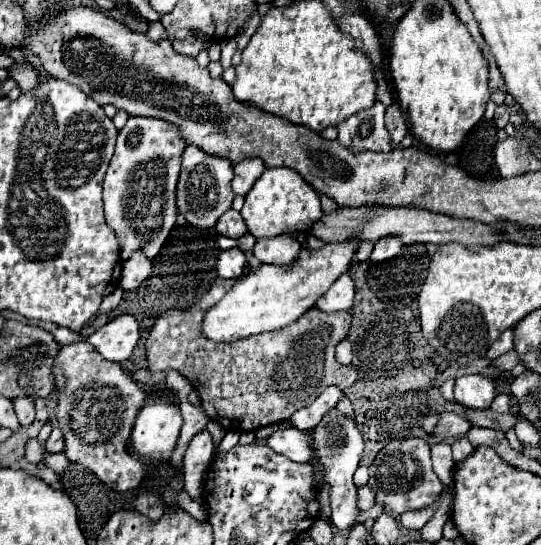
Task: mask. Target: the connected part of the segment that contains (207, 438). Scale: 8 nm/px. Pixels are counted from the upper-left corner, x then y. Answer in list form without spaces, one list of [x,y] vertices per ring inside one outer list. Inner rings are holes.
[[[202,429],[194,435],[190,441],[186,453],[184,453],[184,489],[192,499],[200,499],[202,495],[202,483],[206,469],[214,455],[214,441],[208,429]]]

